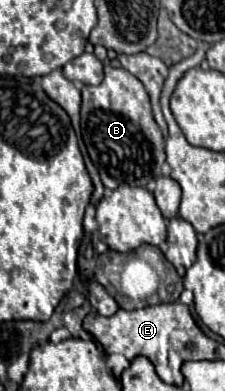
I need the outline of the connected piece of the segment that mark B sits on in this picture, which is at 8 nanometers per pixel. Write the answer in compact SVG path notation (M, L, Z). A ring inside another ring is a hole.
M106 65L100 85L82 87L80 115L82 137L104 187L116 189L122 183L144 187L154 177L160 177L162 163L166 161L164 137L152 117L148 93L132 73Z

